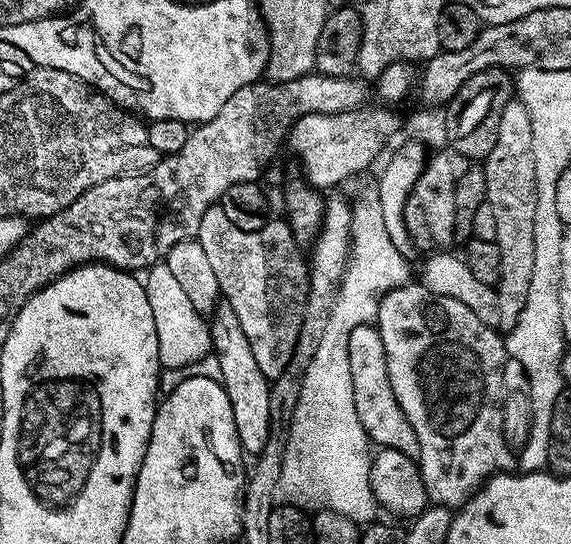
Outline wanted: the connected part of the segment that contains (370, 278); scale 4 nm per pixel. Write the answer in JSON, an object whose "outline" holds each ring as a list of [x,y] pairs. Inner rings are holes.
{"outline":[[[368,191],[365,197],[360,197],[357,201],[353,200],[351,208],[352,236],[348,265],[345,268],[340,289],[337,291],[337,298],[334,299],[330,321],[322,335],[318,351],[314,354],[314,359],[310,359],[310,367],[306,367],[306,375],[302,379],[300,398],[296,403],[296,409],[292,412],[292,424],[288,426],[288,445],[284,449],[278,493],[287,504],[301,507],[320,505],[316,507],[346,515],[346,519],[356,522],[357,526],[364,527],[377,520],[378,506],[370,483],[373,454],[370,449],[368,453],[370,440],[358,419],[347,343],[356,325],[375,322],[380,301],[386,294],[409,284],[410,261],[402,255],[402,251],[398,251],[398,247],[394,247],[390,234],[386,232],[386,223],[382,219],[382,207],[375,192]]]}

